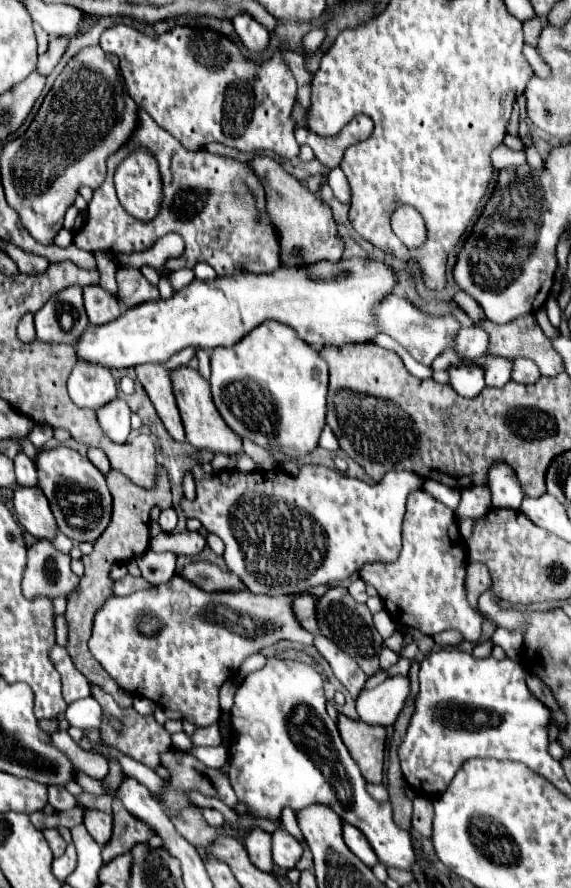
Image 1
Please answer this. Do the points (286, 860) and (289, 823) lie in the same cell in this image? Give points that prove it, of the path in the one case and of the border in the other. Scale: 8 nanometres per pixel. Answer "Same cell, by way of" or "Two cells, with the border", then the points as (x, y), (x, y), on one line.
Two cells, with the border (281, 827), (284, 827), (292, 836), (294, 836), (294, 838), (297, 838), (301, 842), (301, 845), (304, 847)

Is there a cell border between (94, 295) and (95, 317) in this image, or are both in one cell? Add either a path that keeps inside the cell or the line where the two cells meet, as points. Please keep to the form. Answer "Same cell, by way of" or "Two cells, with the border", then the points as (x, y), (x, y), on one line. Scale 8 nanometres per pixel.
Same cell, by way of (90, 305)

